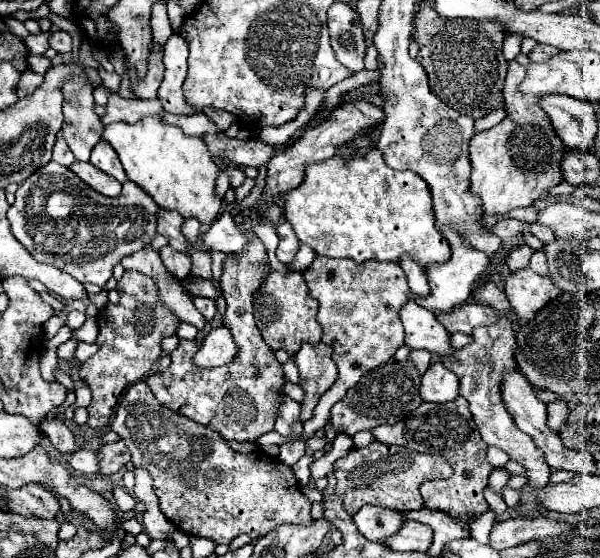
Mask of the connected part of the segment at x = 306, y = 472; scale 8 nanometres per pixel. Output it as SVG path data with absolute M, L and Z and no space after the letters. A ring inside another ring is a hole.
M304 455L304 457L300 457L300 461L292 467L292 471L294 471L294 475L296 475L296 479L300 481L300 485L308 485L308 481L310 481L310 463L314 461L314 457L312 455Z

